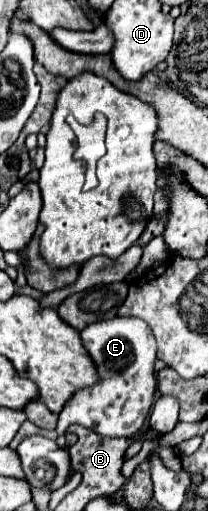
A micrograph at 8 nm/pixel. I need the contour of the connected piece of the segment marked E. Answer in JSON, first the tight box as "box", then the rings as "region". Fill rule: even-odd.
{"box":[56,316,157,449],"region":[[[131,316],[93,322],[81,330],[81,342],[97,364],[101,380],[97,388],[85,390],[85,398],[71,398],[71,402],[67,402],[67,408],[61,410],[56,442],[63,449],[69,449],[64,436],[71,424],[81,424],[101,436],[129,438],[145,426],[157,390],[157,344],[145,320]]]}

